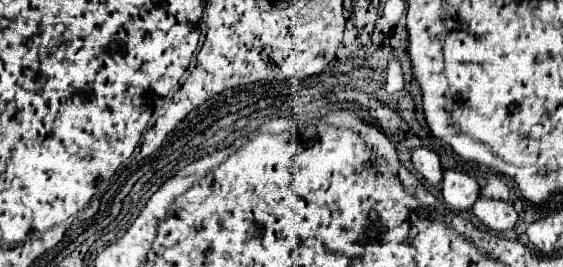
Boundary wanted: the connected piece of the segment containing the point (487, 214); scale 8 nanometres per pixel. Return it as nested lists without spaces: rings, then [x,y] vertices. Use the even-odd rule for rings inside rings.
[[[479,198],[477,206],[473,206],[473,214],[491,230],[505,232],[515,228],[517,224],[517,212],[513,210],[511,202],[501,200],[485,200]]]

